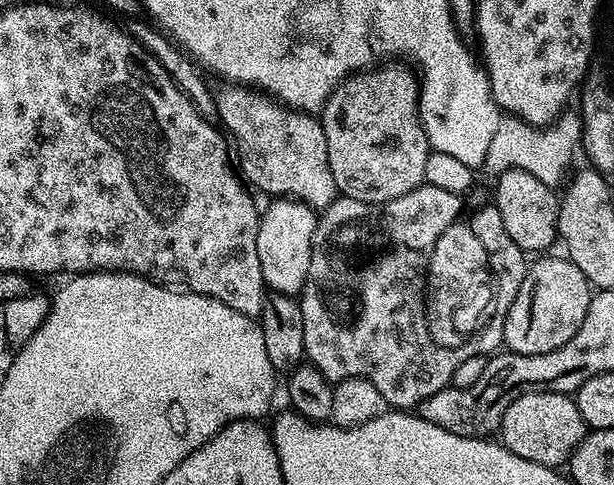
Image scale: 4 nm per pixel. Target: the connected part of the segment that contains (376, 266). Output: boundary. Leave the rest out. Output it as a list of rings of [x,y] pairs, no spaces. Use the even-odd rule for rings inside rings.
[[[422,184],[407,192],[407,196],[386,202],[364,202],[339,196],[326,210],[320,211],[309,273],[312,279],[320,279],[319,289],[327,292],[330,300],[337,302],[337,298],[341,298],[341,302],[337,302],[337,310],[341,310],[341,318],[349,322],[349,338],[353,338],[353,346],[329,346],[329,318],[303,318],[306,359],[319,368],[319,372],[323,372],[328,382],[336,384],[348,378],[366,378],[375,384],[375,388],[379,388],[379,393],[390,408],[409,412],[420,407],[423,400],[435,396],[435,392],[450,385],[455,368],[459,368],[463,360],[476,354],[489,356],[502,349],[505,317],[515,300],[515,292],[519,292],[519,284],[523,284],[527,254],[519,248],[519,244],[515,244],[515,240],[511,240],[511,236],[507,236],[503,216],[499,216],[496,204],[488,204],[482,210],[475,211],[471,219],[475,236],[479,236],[479,244],[483,244],[487,252],[489,269],[495,279],[495,309],[488,319],[487,329],[474,334],[468,342],[456,348],[440,346],[429,334],[429,320],[425,317],[429,257],[433,255],[439,236],[443,236],[443,232],[447,232],[447,228],[451,228],[462,217],[461,201],[462,195]]]

